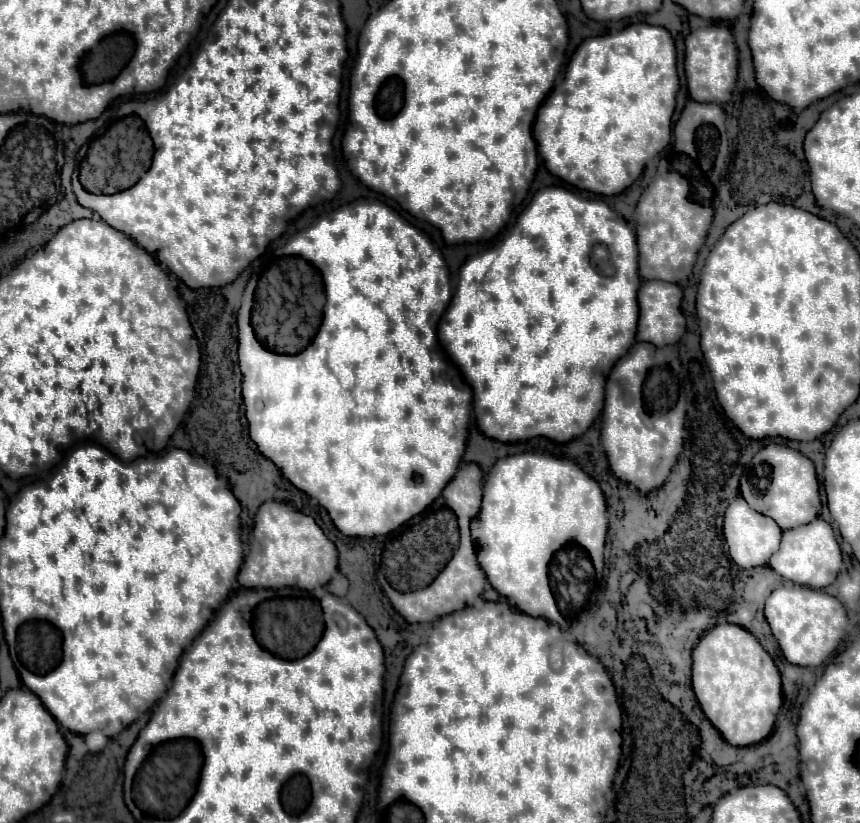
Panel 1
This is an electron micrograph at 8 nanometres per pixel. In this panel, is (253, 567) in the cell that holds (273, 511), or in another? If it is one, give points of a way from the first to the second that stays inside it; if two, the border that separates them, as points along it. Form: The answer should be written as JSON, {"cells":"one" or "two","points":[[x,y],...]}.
{"cells":"one","points":[[267,508]]}

